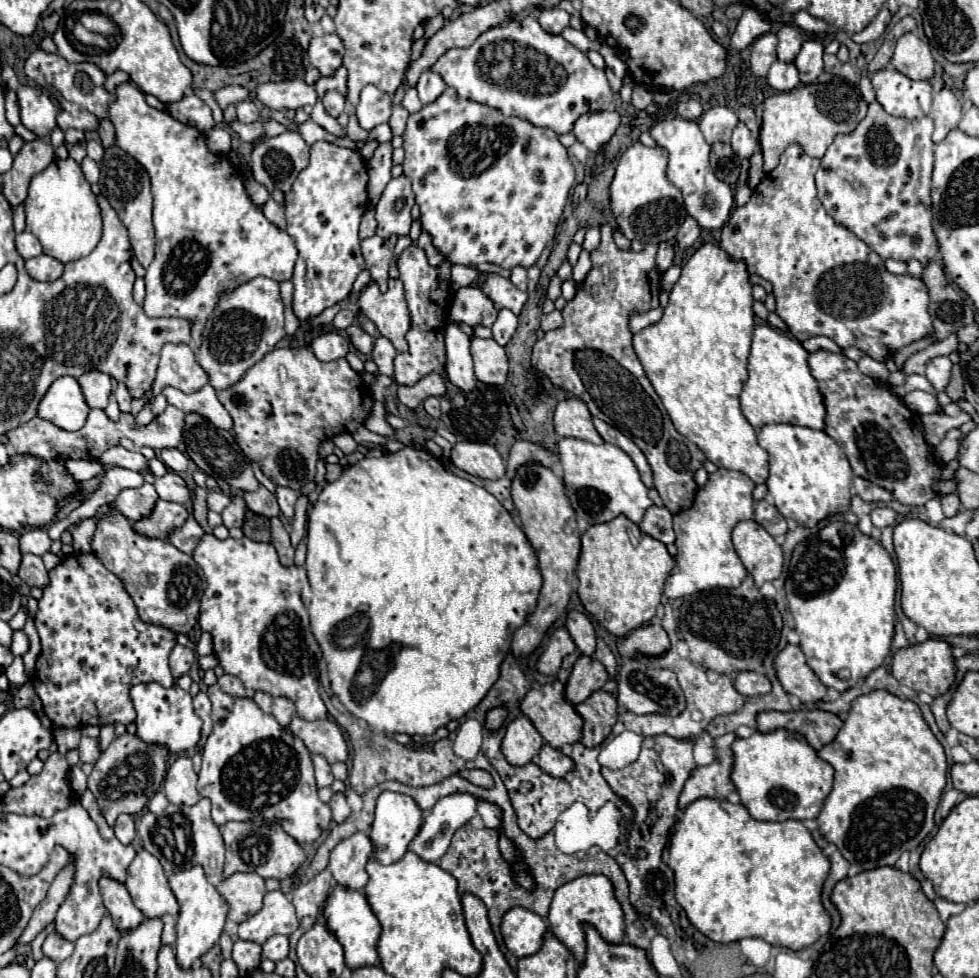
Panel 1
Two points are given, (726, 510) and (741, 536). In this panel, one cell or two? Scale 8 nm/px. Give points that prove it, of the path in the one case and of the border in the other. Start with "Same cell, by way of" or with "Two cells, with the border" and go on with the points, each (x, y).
Two cells, with the border (749, 574), (734, 549), (731, 534), (734, 527), (740, 521), (753, 519)

